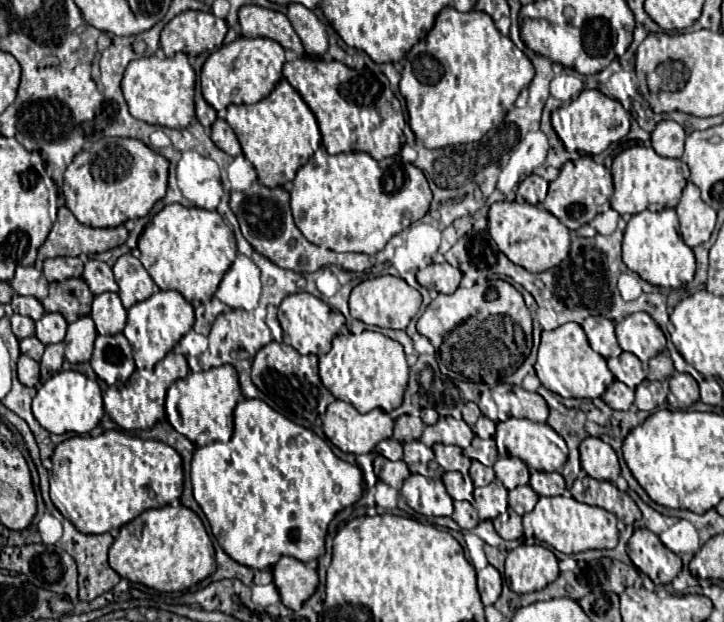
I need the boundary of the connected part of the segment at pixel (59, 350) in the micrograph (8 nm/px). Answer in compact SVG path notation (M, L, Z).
M56 343L56 345L46 345L46 351L42 355L40 361L40 369L44 375L54 375L56 371L60 371L64 363L64 343Z

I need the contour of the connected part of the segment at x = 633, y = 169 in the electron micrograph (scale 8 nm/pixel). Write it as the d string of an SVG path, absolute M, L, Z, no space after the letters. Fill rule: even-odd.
M634 145L614 157L612 175L614 175L612 209L616 209L620 215L626 215L626 213L634 215L644 209L660 211L666 207L676 207L680 201L682 189L690 177L690 171L688 171L688 165L684 165L680 159L660 157L652 147Z

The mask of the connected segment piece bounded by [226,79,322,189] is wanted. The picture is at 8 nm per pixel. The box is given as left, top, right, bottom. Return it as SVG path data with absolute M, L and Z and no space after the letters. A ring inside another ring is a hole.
M282 79L268 97L254 105L228 105L226 121L236 133L242 153L256 167L258 181L270 189L294 181L296 171L312 157L322 139L314 113L306 107L298 91L294 93L286 79Z

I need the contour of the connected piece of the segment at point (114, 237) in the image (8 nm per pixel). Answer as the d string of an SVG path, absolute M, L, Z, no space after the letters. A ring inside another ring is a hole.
M66 207L58 209L58 219L38 251L38 263L48 257L78 257L94 255L126 243L128 231L124 225L114 229L94 229L82 225Z

